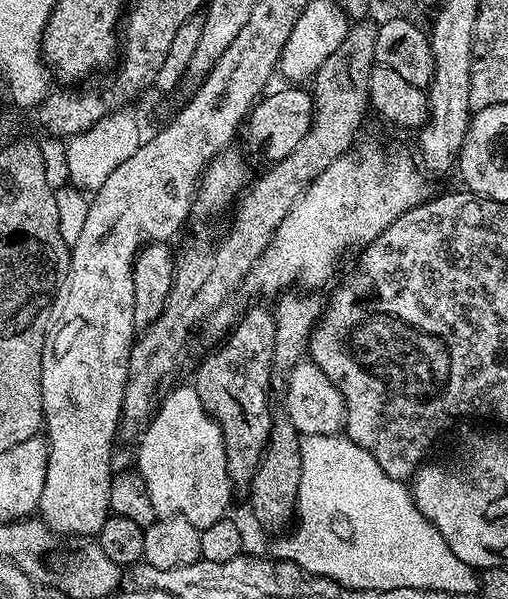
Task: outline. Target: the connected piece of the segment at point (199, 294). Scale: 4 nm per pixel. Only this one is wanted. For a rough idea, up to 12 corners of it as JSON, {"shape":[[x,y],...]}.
{"shape":[[377,26],[317,68],[301,144],[240,193],[227,235],[175,254],[131,347],[122,421],[152,417],[187,341],[228,301],[369,114]]}

